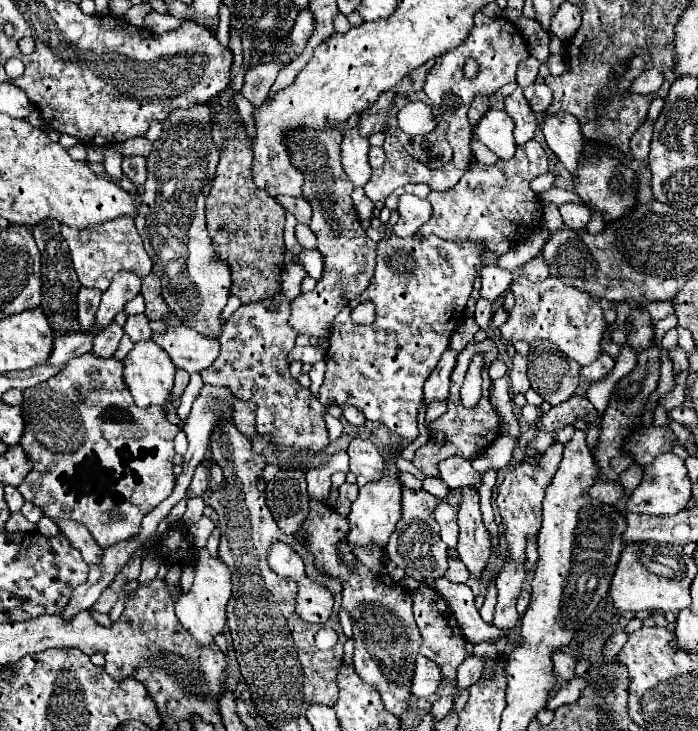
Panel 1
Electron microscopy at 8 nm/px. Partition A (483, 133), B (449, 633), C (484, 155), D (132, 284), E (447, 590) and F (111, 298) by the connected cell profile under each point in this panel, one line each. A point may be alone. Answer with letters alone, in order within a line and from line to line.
A
B
C
D F
E

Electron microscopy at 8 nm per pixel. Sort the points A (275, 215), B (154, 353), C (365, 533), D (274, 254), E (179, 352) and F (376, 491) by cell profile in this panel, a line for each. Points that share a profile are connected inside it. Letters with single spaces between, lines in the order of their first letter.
A D
B
C F
E

